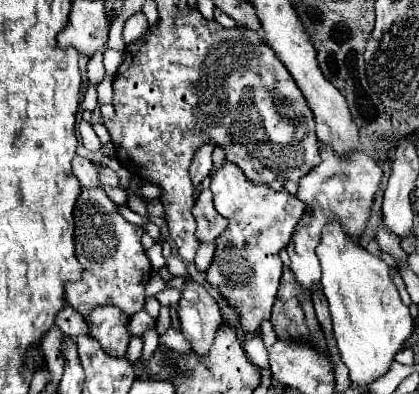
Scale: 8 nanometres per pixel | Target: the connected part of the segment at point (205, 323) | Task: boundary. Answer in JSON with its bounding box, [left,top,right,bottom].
[178,281,222,359]

